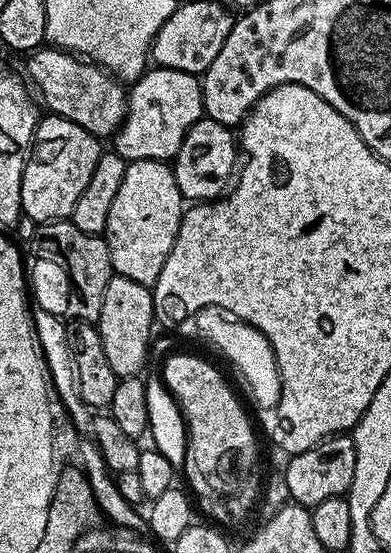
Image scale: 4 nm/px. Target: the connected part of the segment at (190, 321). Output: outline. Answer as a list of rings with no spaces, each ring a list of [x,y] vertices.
[[[203,307],[191,313],[177,325],[177,332],[189,339],[211,344],[217,348],[241,374],[252,402],[263,410],[274,411],[282,396],[281,375],[269,339],[250,324],[234,320],[217,307]]]

